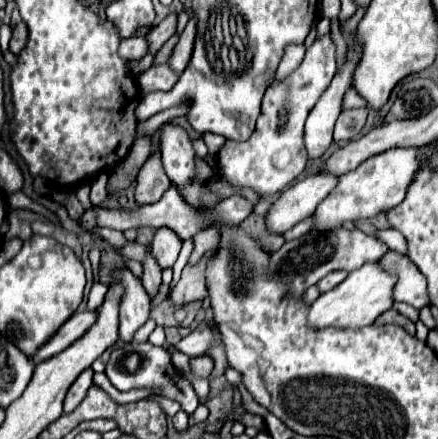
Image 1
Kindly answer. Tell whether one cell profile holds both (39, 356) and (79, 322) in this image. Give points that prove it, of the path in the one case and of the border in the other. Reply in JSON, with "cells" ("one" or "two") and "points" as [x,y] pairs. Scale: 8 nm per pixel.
{"cells":"one","points":[[62,342]]}

